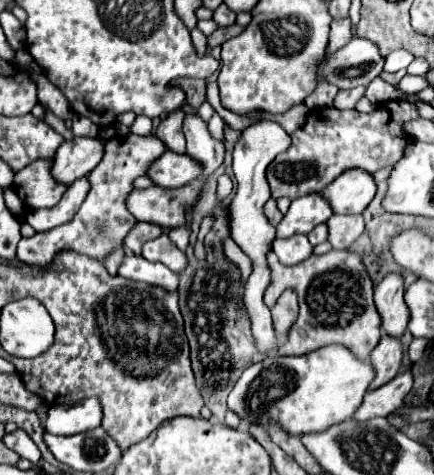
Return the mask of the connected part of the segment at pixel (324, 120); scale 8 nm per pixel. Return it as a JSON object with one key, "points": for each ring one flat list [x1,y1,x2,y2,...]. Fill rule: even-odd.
{"points":[[388,101,372,113,358,113,354,109,340,111,334,107,312,109,306,123,292,133,292,145,268,165,266,179,272,197,296,199,320,191,346,169,360,167,368,173,376,173,378,169,396,163,396,159,400,159,414,143,404,131,404,123,418,117,418,107,410,101]]}

